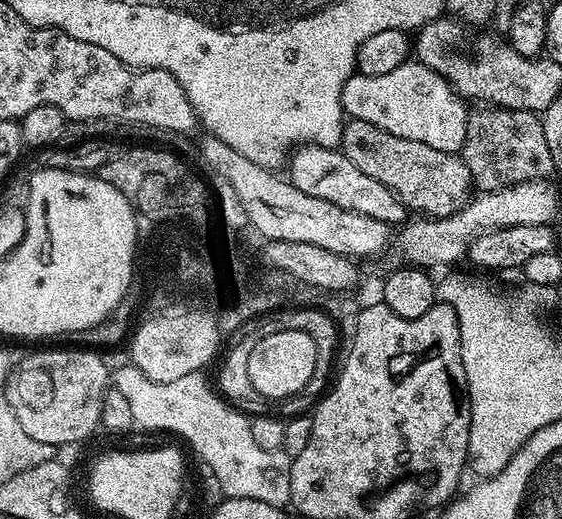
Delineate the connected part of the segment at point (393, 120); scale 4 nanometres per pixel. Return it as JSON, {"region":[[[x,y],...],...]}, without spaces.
{"region":[[[417,59],[406,61],[385,75],[355,72],[342,88],[342,112],[347,118],[372,123],[392,135],[428,143],[436,151],[458,153],[466,141],[467,102],[440,74]]]}

